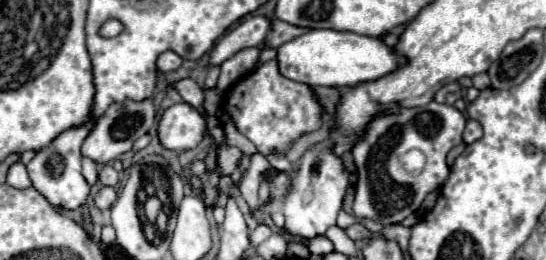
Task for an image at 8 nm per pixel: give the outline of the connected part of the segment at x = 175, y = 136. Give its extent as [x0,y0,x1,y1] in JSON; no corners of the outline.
[158,103,206,149]

